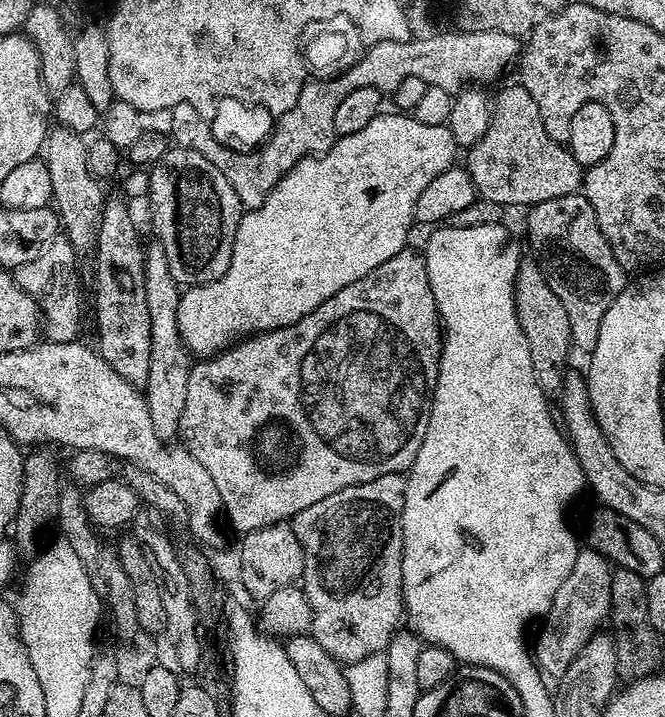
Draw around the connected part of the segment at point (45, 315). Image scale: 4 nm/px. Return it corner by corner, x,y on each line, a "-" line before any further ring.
57,238
42,246
38,258
30,258
30,262
22,262
14,270
18,286
39,306
43,335
53,344
70,344
79,337
76,335
80,332
80,268
76,259
78,253
71,242

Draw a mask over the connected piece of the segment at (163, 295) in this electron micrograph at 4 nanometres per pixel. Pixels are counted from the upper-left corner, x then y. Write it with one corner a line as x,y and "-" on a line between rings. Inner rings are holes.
159,242
145,247
144,281
146,310
150,310
150,374
143,398
148,403
154,432
160,440
172,442
177,439
180,430
182,406
186,406
186,382
190,382
192,364
189,350
178,330
178,302
182,288
173,278
168,255

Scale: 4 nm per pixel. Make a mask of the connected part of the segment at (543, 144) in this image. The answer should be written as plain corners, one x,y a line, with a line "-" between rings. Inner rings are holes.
512,82
509,88
502,89
496,98
494,96
494,103
491,105
491,124
484,136
476,144
467,149
466,154
468,154
468,161
466,161
468,173
471,174
479,199
482,200
489,200
503,206
510,206
510,204
531,206
538,202
546,202
550,198
562,198
563,196
579,193
582,188
582,166
565,145
554,142
554,138
550,138
550,134
546,134
546,126
542,126
542,114
538,114
538,102
534,102
534,98
530,98
530,94
518,82

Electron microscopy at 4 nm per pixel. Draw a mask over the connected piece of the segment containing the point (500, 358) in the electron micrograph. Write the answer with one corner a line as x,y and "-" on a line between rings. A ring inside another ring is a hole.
503,223
492,225
474,225
466,226
465,229
452,228
449,226
436,226
431,229
432,232
428,236
428,245
422,248
422,255
426,262
426,270
430,278
430,290
436,299
436,310
440,314
440,322
443,328
442,343
440,346
440,369
438,370
438,378
436,379
436,387
432,390
432,409
428,411
430,414
430,422
426,426
426,438
422,438
422,446
418,450
418,454
414,458
411,468
406,473
406,483
404,485
404,509
402,510
402,530
404,531
404,557
402,558
402,586
404,587
404,610
406,620
410,623
411,631
415,632
420,637
421,641
429,644
437,644
446,650
450,650
450,654
455,656
457,661
467,662
472,666
483,666
485,668
495,668
502,670
504,675
509,678
520,678
525,675
522,670
522,659
517,658
516,652
512,648
516,648
520,644
520,635
524,632
524,627
531,622
532,619
543,618
547,616
554,602
554,594
558,594
558,586
562,586
562,582
566,582
566,574
570,574
570,570
574,570
574,558
578,551
576,545
576,536
572,533
572,528
568,525
568,507
576,500
576,495
580,491
585,491
586,481
584,479
584,471
578,462
578,458
572,452
572,445
568,443
565,433
562,431
561,425
558,423
557,417
548,409
549,397
538,386
536,375
534,374
534,366
530,362
530,346
526,342
526,334
522,334
522,326
518,320
516,313
516,275
520,269
522,253
520,253
520,244
504,229
-
494,643
500,649
495,652
494,649
488,648
488,644

